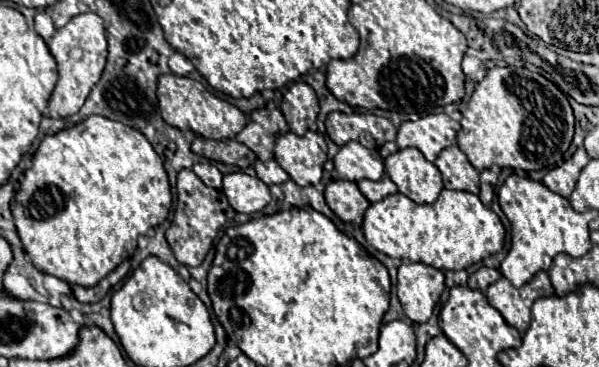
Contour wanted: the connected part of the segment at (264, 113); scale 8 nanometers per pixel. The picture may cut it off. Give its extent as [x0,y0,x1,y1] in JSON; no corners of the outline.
[236,106,288,162]

